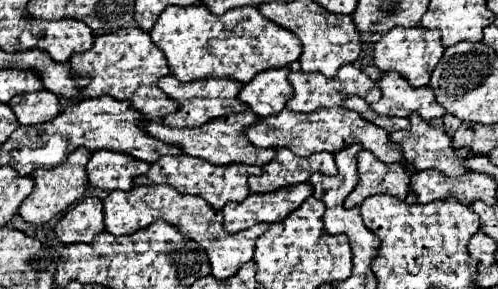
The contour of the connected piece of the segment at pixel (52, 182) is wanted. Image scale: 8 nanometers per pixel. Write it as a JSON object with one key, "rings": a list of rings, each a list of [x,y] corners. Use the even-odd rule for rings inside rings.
{"rings":[[[78,148],[68,158],[56,168],[36,169],[32,172],[34,180],[34,190],[32,194],[20,204],[20,216],[30,222],[30,224],[46,224],[60,212],[70,210],[86,192],[88,188],[88,176],[86,176],[86,162],[90,160],[92,152],[86,148]]]}

